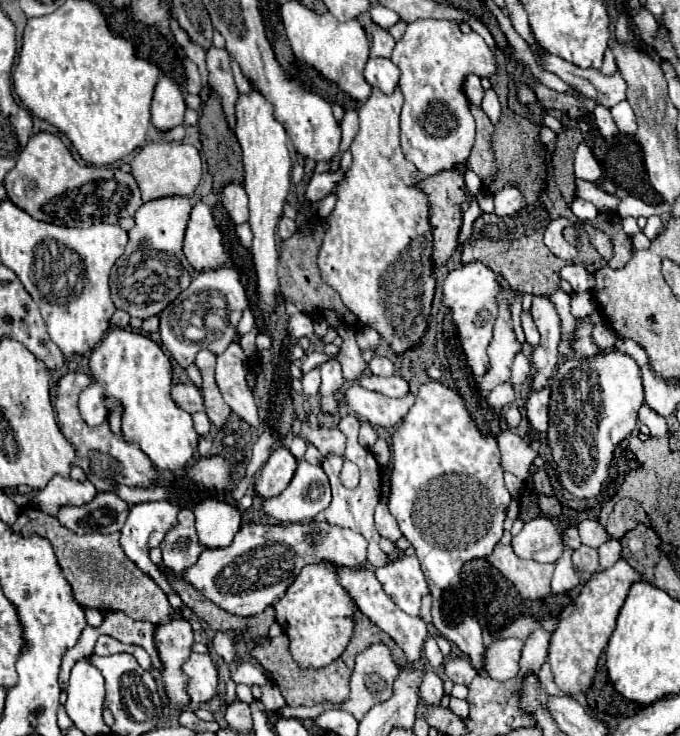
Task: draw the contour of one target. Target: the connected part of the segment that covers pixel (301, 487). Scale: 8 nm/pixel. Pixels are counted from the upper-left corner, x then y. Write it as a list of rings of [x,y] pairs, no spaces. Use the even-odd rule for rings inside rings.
[[[301,459],[289,487],[281,495],[277,495],[273,499],[265,499],[263,501],[263,511],[267,515],[275,517],[279,523],[303,523],[303,521],[311,521],[315,515],[325,511],[329,507],[329,501],[331,501],[329,479],[327,479],[323,467],[321,465],[311,465],[311,463]]]

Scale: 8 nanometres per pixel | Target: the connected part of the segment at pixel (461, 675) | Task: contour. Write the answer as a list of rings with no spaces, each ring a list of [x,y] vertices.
[[[447,657],[445,659],[445,675],[453,681],[453,683],[459,683],[459,685],[469,685],[473,681],[473,677],[477,675],[477,671],[473,669],[473,665],[465,659],[465,657]]]

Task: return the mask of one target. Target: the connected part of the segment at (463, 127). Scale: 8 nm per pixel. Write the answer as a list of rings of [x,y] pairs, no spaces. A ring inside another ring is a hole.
[[[417,19],[407,25],[405,35],[397,41],[391,61],[401,71],[399,87],[405,97],[401,111],[401,147],[405,157],[427,177],[467,161],[475,139],[475,119],[469,111],[463,81],[479,69],[497,69],[483,37],[475,31],[463,33],[449,19]]]

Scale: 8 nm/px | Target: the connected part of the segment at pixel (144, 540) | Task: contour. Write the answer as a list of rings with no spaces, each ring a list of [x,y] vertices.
[[[147,501],[147,503],[137,503],[129,509],[129,517],[125,521],[125,525],[121,527],[121,539],[119,539],[119,545],[121,549],[125,551],[125,555],[145,573],[149,575],[167,595],[175,593],[175,589],[169,585],[165,573],[159,571],[159,565],[151,563],[149,559],[149,551],[153,547],[159,547],[159,543],[163,541],[163,537],[167,535],[167,531],[177,523],[177,513],[179,513],[181,507],[177,507],[175,503],[169,503],[169,501]]]

